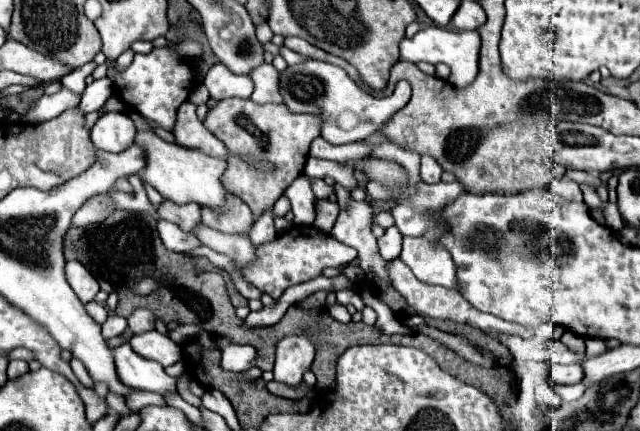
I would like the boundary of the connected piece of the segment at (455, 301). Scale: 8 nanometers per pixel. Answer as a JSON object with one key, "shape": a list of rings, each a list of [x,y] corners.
{"shape":[[[394,258],[390,262],[386,262],[386,270],[390,274],[390,280],[392,280],[392,286],[404,296],[404,300],[408,302],[408,306],[424,316],[424,318],[440,318],[440,320],[452,320],[456,324],[468,324],[468,326],[476,326],[484,332],[498,332],[498,334],[510,334],[510,336],[518,336],[518,338],[524,338],[524,340],[533,339],[535,335],[535,329],[537,329],[544,322],[538,322],[536,326],[528,326],[528,324],[518,324],[518,322],[508,322],[508,320],[502,320],[502,318],[496,318],[492,314],[476,314],[478,310],[474,310],[474,306],[470,306],[462,296],[460,292],[456,290],[450,290],[450,288],[444,288],[444,286],[430,286],[430,284],[424,284],[420,280],[416,280],[416,276],[408,270],[408,266],[400,260],[400,258]]]}

